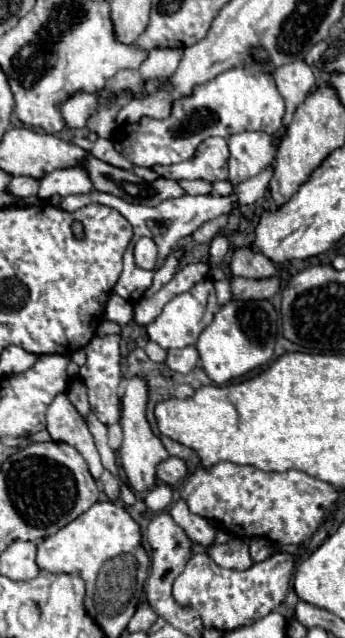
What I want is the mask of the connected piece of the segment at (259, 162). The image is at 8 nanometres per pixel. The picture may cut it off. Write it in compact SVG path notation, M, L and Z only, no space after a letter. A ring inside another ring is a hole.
M246 131L232 135L228 139L230 147L230 183L238 185L260 171L264 171L274 161L272 137L262 131Z

